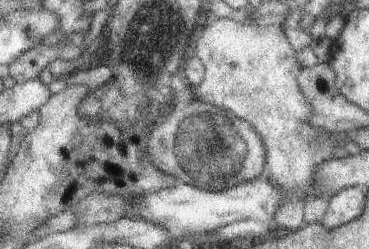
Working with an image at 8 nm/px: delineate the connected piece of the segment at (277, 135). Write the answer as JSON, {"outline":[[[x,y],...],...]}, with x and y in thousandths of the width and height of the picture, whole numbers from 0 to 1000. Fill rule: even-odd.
{"outline":[[[648,64],[634,72],[577,76],[572,96],[539,100],[526,141],[512,213],[534,225],[547,249],[553,293],[545,329],[528,349],[526,394],[553,414],[626,446],[631,466],[669,490],[702,538],[718,651],[713,687],[734,747],[780,755],[772,767],[772,803],[751,827],[734,900],[753,936],[775,936],[810,916],[818,892],[821,815],[827,779],[837,779],[843,699],[848,675],[881,643],[902,639],[911,590],[919,582],[886,530],[837,506],[827,482],[843,450],[837,410],[802,345],[805,293],[813,285],[813,217],[794,201],[767,116],[759,104],[696,104],[656,80]]]}

